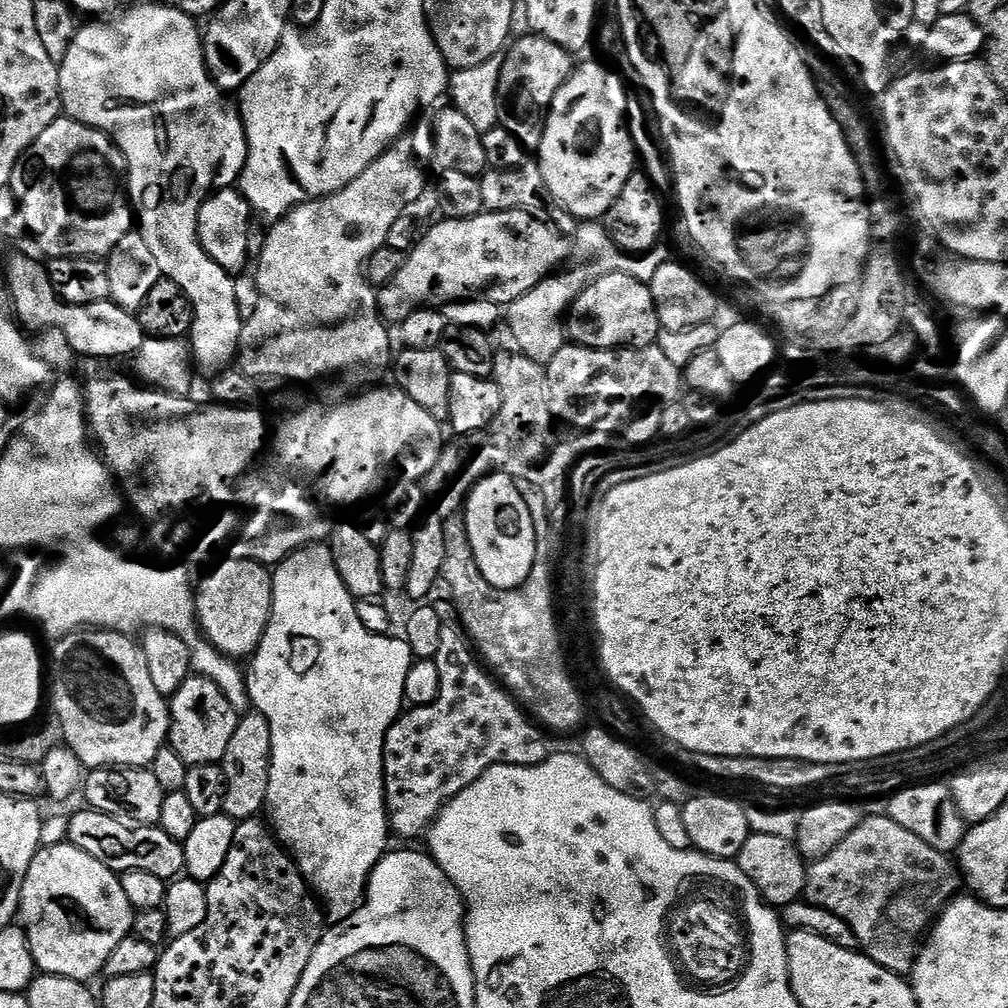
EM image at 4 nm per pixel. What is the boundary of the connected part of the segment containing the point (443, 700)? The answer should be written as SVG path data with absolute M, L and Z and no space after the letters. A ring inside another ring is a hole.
M445 626L442 630L442 643L438 646L435 659L440 679L438 698L421 708L409 707L392 723L384 739L384 805L388 811L388 827L395 835L397 832L408 840L415 836L423 837L440 817L440 811L448 805L449 800L478 782L478 778L482 778L488 768L496 764L538 766L550 755L548 744L544 741L545 733L525 715L521 705L485 671L461 629L456 628Z

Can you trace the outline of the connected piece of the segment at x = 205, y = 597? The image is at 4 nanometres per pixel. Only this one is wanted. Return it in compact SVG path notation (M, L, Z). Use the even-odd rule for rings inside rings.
M221 559L213 572L208 572L201 578L200 584L195 585L196 593L196 618L198 627L204 637L213 646L233 658L251 657L256 647L262 642L266 634L266 626L270 622L272 613L272 572L269 565L259 564L253 560Z

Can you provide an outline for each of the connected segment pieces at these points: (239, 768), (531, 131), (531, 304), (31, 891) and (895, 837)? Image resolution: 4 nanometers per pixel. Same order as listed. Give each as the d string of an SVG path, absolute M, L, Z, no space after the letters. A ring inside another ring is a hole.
M255 710L244 715L236 721L234 735L230 737L230 743L226 745L226 754L222 761L226 782L223 815L237 822L259 817L265 811L268 803L270 762L272 761L270 726L266 718Z
M527 35L521 40L513 39L503 53L504 65L498 78L498 125L510 130L526 150L536 150L542 142L554 98L560 87L572 77L574 56L546 38Z
M584 222L577 227L574 233L574 256L575 259L588 260L585 264L580 264L577 268L572 268L569 272L565 270L557 271L555 274L546 277L538 282L536 286L522 298L513 300L506 308L506 324L512 331L512 336L516 339L515 347L526 358L534 362L547 365L558 350L562 350L566 343L566 317L568 309L578 298L578 294L587 284L592 283L602 270L611 269L613 272L625 272L634 278L651 282L658 266L669 263L667 243L655 244L648 252L637 252L629 254L619 250L614 251L614 245L608 236L608 231L600 222ZM613 252L613 256L608 255ZM608 264L608 265L607 265Z
M65 842L58 846L41 848L40 851L37 852L34 862L30 862L30 870L26 870L26 878L22 882L22 890L20 891L18 920L28 939L30 954L34 958L36 967L45 976L65 976L71 980L79 980L81 982L91 981L91 976L97 975L99 977L101 973L103 973L106 958L110 958L111 951L118 946L118 942L125 940L132 932L133 915L134 909L130 898L126 898L126 890L122 890L120 876L113 872L112 869L106 867L102 862L98 862L98 858L90 858L90 854L86 854L86 850L78 850L78 846Z
M880 814L880 816L865 815L863 819L861 819L860 825L856 827L830 855L824 857L823 860L815 861L815 863L807 869L804 877L803 899L807 900L810 904L817 904L826 910L830 910L830 914L838 914L848 923L850 930L854 930L863 955L869 956L878 966L895 972L897 976L907 977L909 973L911 973L912 967L916 965L916 955L918 952L916 939L918 939L920 935L923 937L925 933L929 931L930 925L939 917L940 913L944 911L949 901L953 899L954 893L952 893L952 891L956 888L956 880L958 884L958 872L954 867L953 861L951 864L948 860L950 859L945 853L938 851L934 846L930 846L930 842L922 842L922 838L918 838L918 834L910 834L910 830L905 830L903 826L898 826L898 822L894 822L887 814Z

